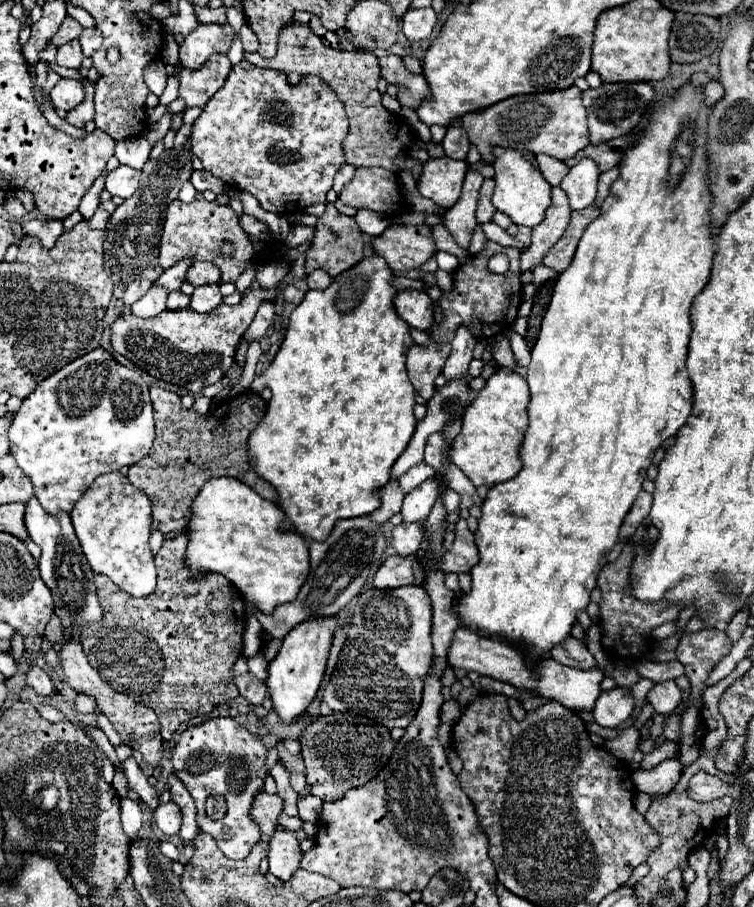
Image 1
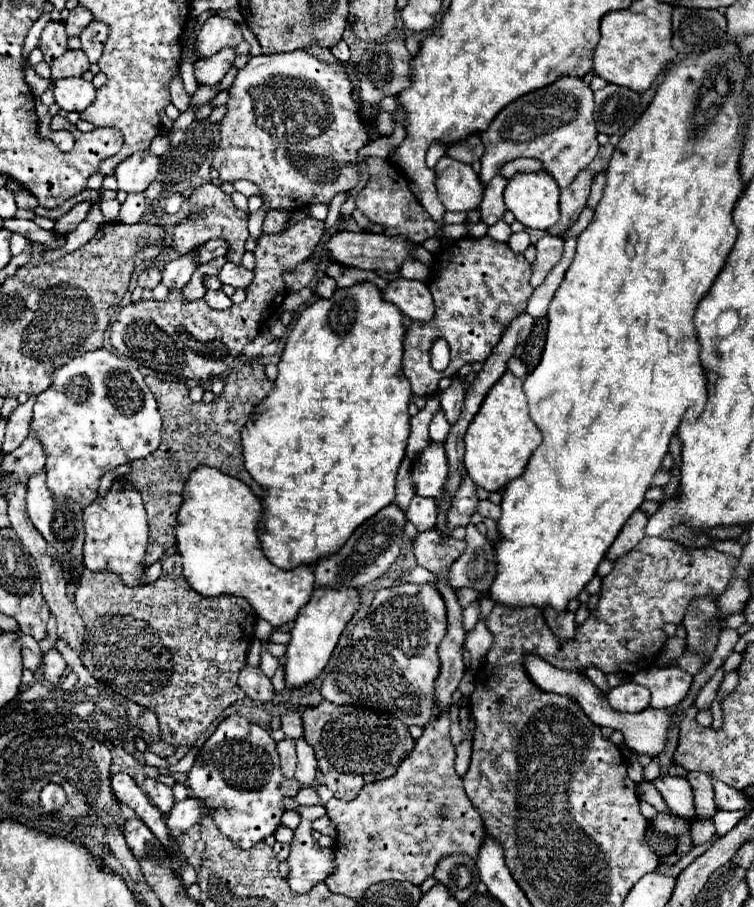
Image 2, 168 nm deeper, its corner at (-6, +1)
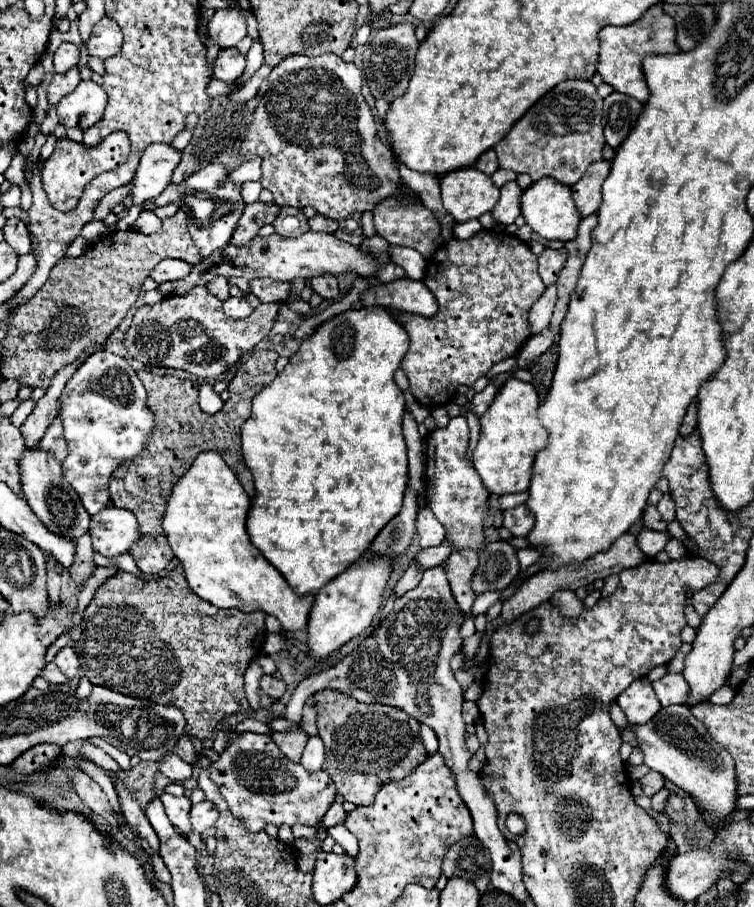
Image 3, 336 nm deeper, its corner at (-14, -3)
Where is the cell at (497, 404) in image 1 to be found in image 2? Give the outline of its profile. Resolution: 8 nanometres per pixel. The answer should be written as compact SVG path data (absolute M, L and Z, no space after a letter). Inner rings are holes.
M506 371L488 391L480 411L470 423L464 445L464 465L472 481L486 491L500 491L512 479L520 477L534 449L542 443L542 433L528 415L528 399L522 389L522 379Z

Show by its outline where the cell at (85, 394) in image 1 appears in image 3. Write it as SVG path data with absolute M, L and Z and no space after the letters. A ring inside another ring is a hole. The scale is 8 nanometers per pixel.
M106 349L96 351L92 357L88 357L78 369L76 373L68 379L64 393L60 397L60 409L58 409L58 417L62 421L64 427L64 439L68 445L68 457L64 459L62 467L64 467L64 479L74 487L74 491L78 493L82 505L86 507L86 511L98 513L102 511L108 501L108 483L112 479L112 473L122 467L126 461L134 461L148 445L148 441L152 439L152 429L154 429L154 413L146 403L148 393L140 381L140 377L136 375L136 371L132 369L132 365L124 359L118 357Z

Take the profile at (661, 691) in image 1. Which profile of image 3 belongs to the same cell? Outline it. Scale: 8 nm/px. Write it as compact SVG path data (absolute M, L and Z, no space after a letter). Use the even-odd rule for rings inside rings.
M666 673L662 679L654 681L652 685L662 707L668 707L672 703L684 703L690 695L690 685L682 675L676 673Z

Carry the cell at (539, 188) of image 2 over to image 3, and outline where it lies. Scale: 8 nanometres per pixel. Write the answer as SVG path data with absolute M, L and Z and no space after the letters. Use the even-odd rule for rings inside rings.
M552 177L534 181L528 189L524 189L520 197L520 209L522 209L522 217L532 227L532 231L544 239L570 241L578 231L580 215L576 213L576 207L572 201L572 189L566 185L560 185L560 181Z

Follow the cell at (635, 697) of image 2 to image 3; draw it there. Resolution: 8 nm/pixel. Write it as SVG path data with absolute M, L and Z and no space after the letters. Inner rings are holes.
M636 679L618 699L620 709L624 711L628 723L644 723L650 721L652 715L660 711L660 701L656 701L656 693L652 683L644 679Z

